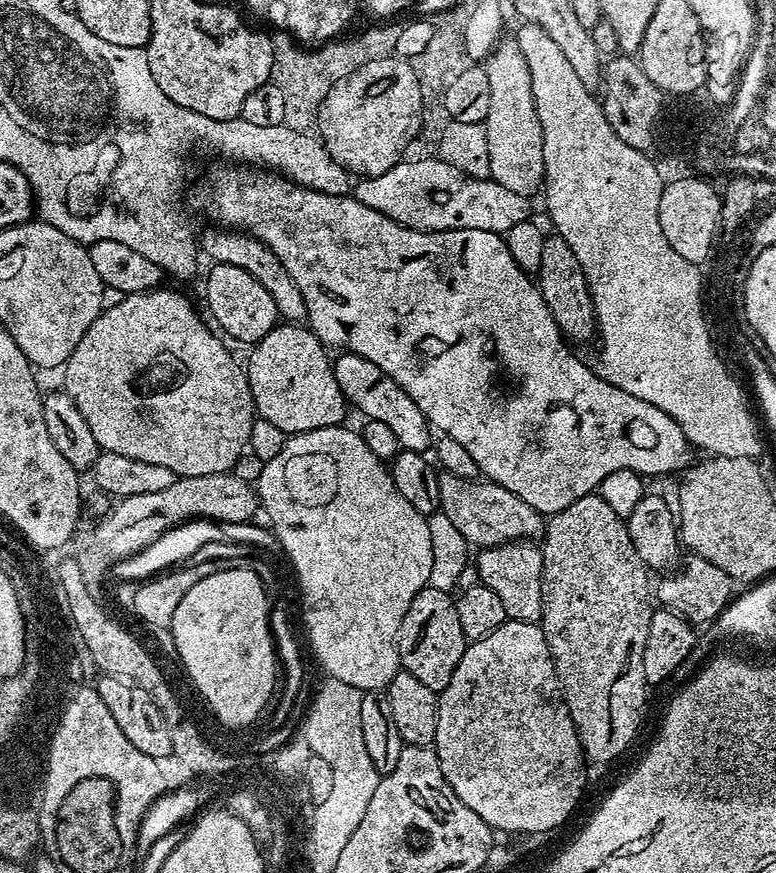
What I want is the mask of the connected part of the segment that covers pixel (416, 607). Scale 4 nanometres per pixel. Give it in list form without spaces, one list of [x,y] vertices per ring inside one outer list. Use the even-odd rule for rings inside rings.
[[[432,587],[422,589],[414,602],[410,602],[410,610],[406,610],[396,635],[401,669],[414,674],[418,682],[430,686],[430,690],[437,694],[444,691],[450,678],[454,678],[454,670],[458,662],[462,662],[462,654],[469,643],[462,634],[462,622],[458,622],[455,599],[449,593]]]

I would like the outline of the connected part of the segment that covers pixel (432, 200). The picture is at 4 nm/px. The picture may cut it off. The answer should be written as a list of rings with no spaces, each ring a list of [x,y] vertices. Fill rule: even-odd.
[[[438,158],[407,160],[386,170],[386,174],[361,179],[354,189],[356,199],[407,228],[444,232],[444,167],[448,164]]]

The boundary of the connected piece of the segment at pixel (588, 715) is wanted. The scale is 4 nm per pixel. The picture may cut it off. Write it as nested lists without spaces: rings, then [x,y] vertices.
[[[599,494],[583,496],[578,502],[570,502],[566,510],[551,513],[547,517],[546,527],[542,533],[542,614],[538,621],[542,634],[546,638],[546,646],[552,655],[556,682],[560,685],[560,695],[564,698],[564,705],[568,708],[570,718],[576,727],[580,739],[580,749],[584,751],[585,761],[596,764],[608,764],[616,760],[632,744],[632,739],[640,732],[640,723],[644,720],[644,703],[648,700],[650,685],[642,666],[643,651],[646,649],[646,638],[650,629],[651,616],[654,611],[654,588],[648,585],[650,570],[634,550],[630,542],[628,525],[618,514],[614,514],[607,502],[602,502]]]

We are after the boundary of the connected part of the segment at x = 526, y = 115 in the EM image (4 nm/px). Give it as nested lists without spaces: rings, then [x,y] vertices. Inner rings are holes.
[[[509,34],[501,35],[500,39],[496,41],[495,48],[488,53],[486,57],[486,67],[488,70],[488,77],[490,78],[490,114],[486,114],[484,119],[484,137],[486,138],[486,150],[488,151],[488,175],[491,179],[496,180],[502,186],[506,186],[506,190],[514,190],[514,194],[522,194],[525,197],[531,197],[531,192],[536,192],[540,188],[540,183],[545,183],[546,180],[546,124],[542,119],[542,112],[536,109],[536,88],[532,85],[534,74],[530,70],[530,66],[526,66],[526,54],[522,54],[520,49],[519,39],[515,35]]]

